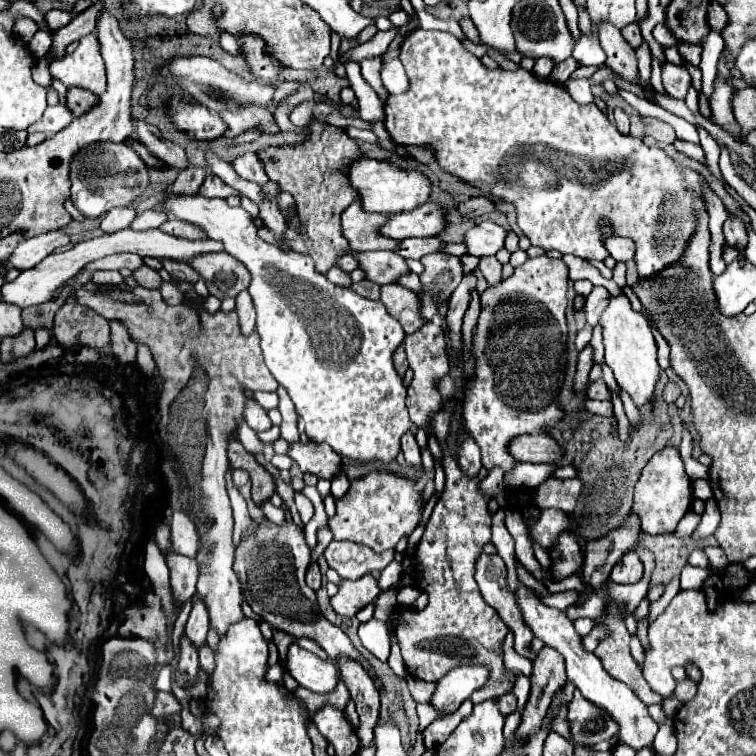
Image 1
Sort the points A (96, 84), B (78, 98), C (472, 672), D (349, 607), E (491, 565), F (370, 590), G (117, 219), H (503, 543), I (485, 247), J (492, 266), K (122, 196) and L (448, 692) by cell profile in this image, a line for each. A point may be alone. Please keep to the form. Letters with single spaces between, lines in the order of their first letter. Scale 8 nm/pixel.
A
B
C L
D F
E
G
H
I
J
K

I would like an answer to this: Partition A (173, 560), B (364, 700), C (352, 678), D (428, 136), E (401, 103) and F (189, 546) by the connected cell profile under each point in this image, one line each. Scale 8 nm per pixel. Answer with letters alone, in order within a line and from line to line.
A
B C
D E
F

